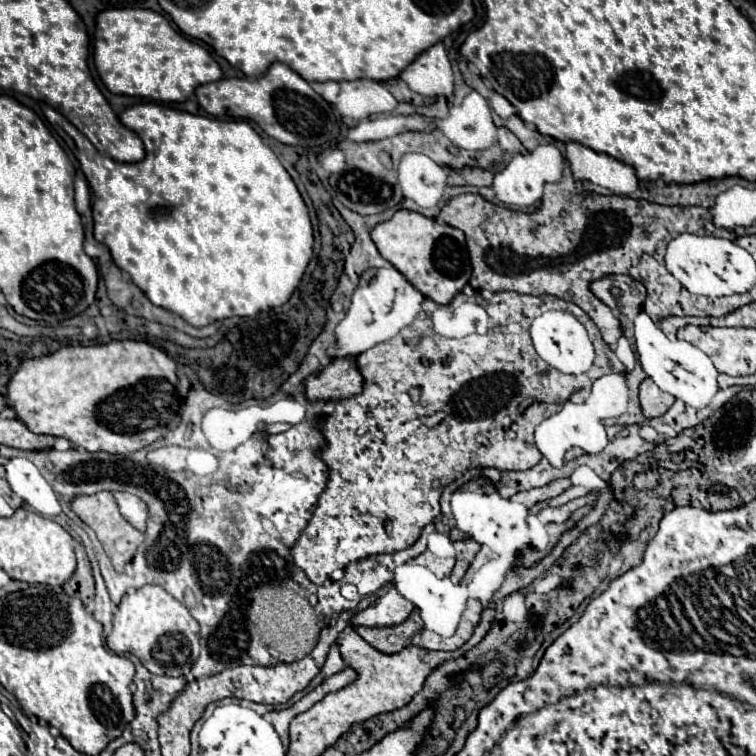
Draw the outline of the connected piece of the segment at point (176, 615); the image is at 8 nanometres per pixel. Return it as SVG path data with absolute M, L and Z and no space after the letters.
M146 584L124 594L106 644L116 654L134 654L152 674L186 676L200 652L200 626L180 600L160 586Z

